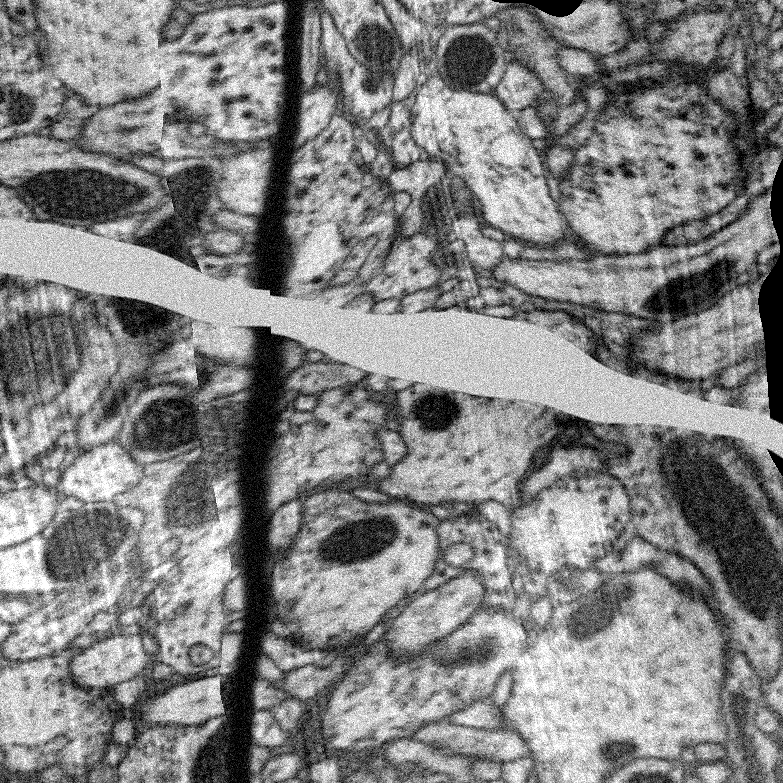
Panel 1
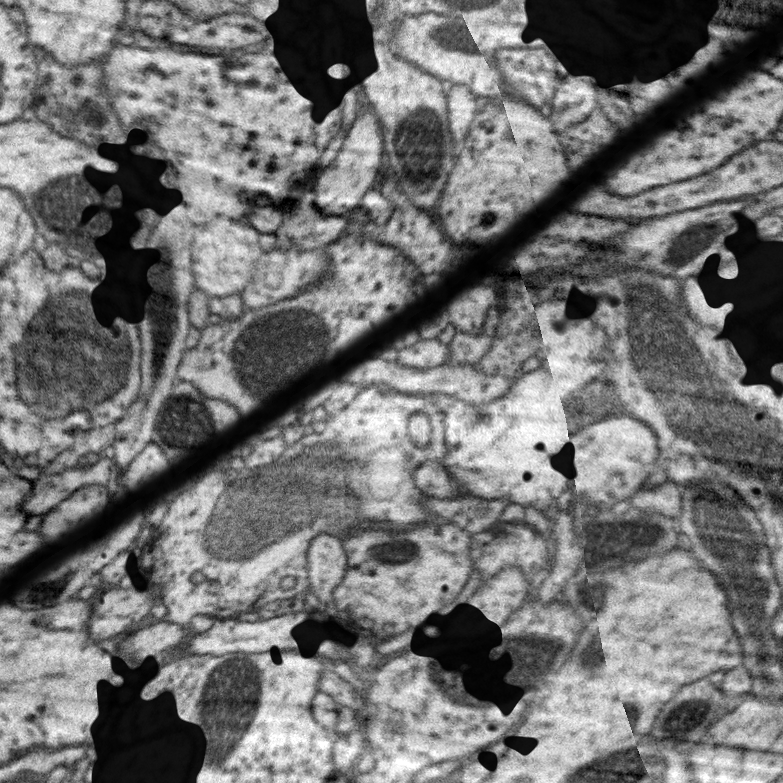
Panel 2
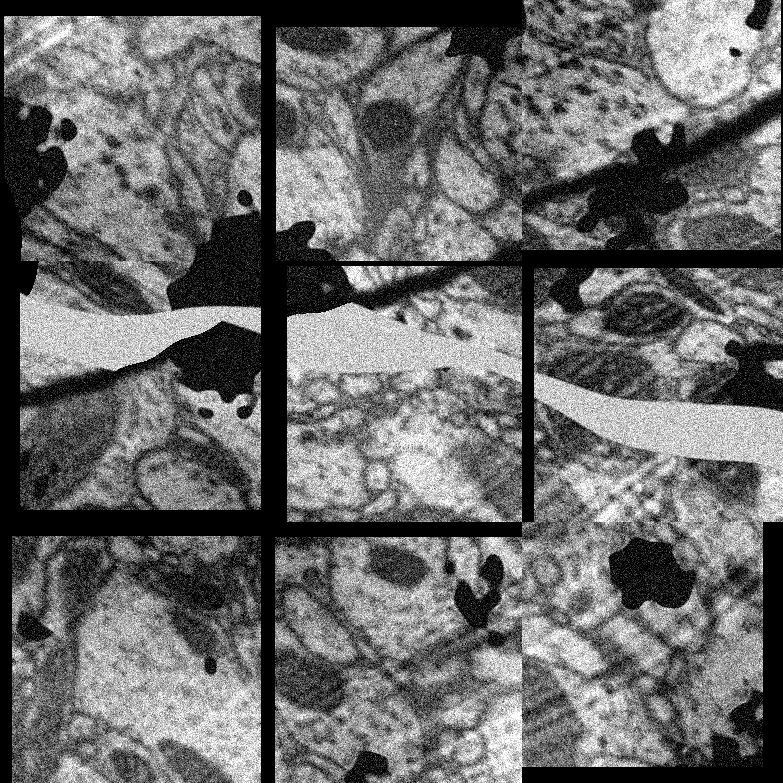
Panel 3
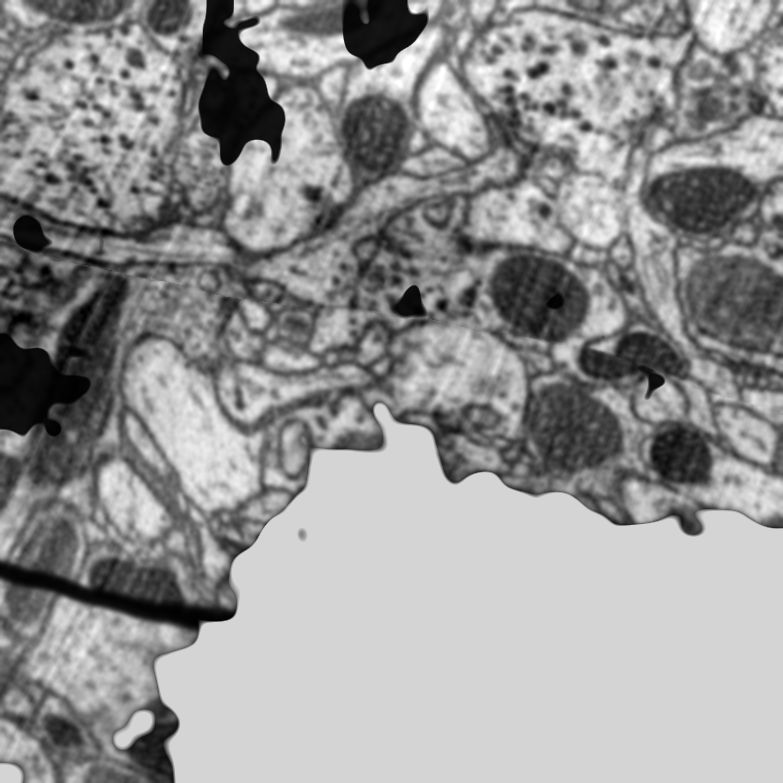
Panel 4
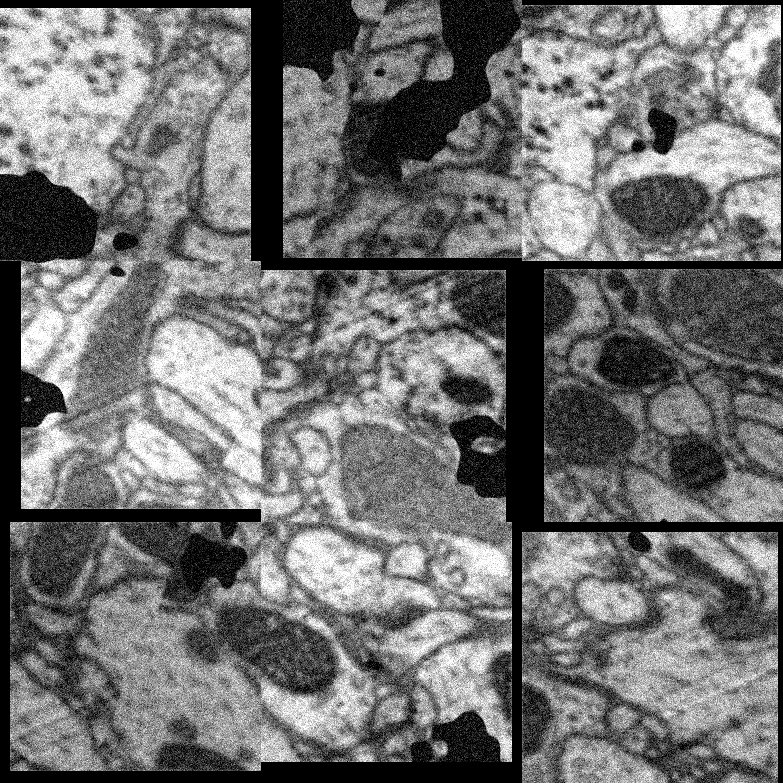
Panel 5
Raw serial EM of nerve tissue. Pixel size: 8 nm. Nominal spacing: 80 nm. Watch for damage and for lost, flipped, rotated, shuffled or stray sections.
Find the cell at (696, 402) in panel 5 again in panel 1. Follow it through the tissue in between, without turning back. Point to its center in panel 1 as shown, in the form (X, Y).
(98, 477)

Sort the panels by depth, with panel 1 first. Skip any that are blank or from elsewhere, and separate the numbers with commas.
1, 3, 2, 4, 5

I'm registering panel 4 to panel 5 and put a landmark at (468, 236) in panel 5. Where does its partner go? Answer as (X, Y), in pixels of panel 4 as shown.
(470, 236)

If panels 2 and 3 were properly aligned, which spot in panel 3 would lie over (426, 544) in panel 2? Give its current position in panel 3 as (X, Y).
(360, 554)

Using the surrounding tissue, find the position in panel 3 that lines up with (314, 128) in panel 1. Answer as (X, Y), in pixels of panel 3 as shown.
(466, 203)

